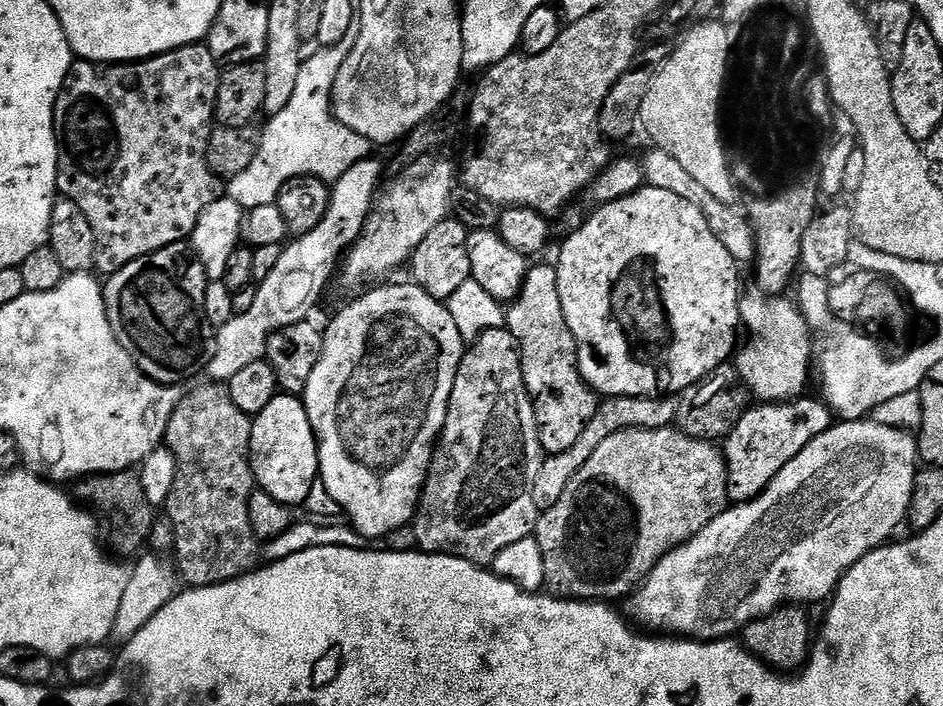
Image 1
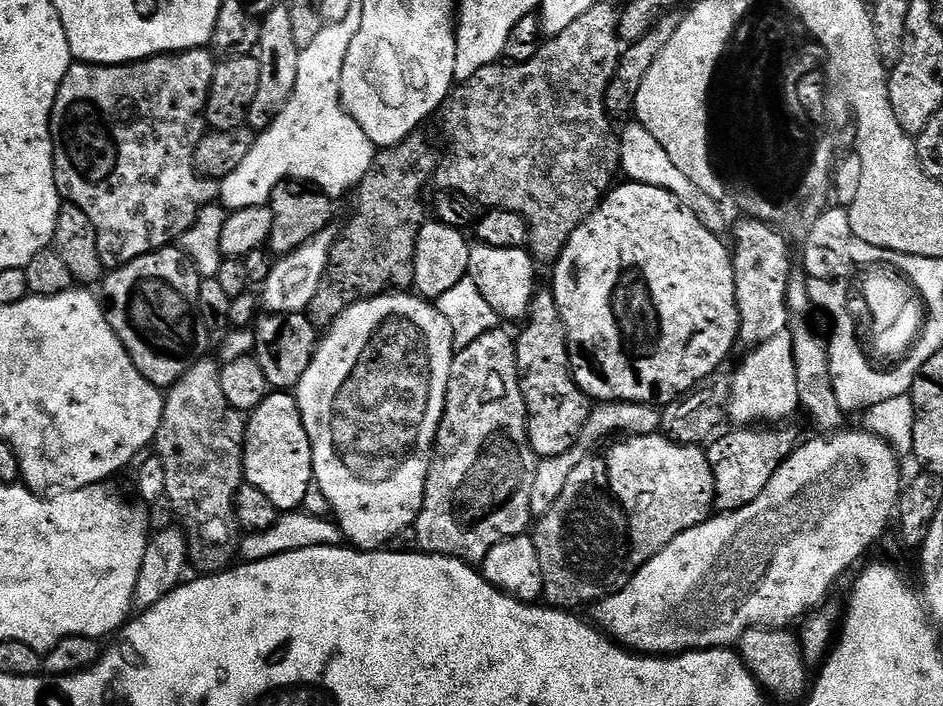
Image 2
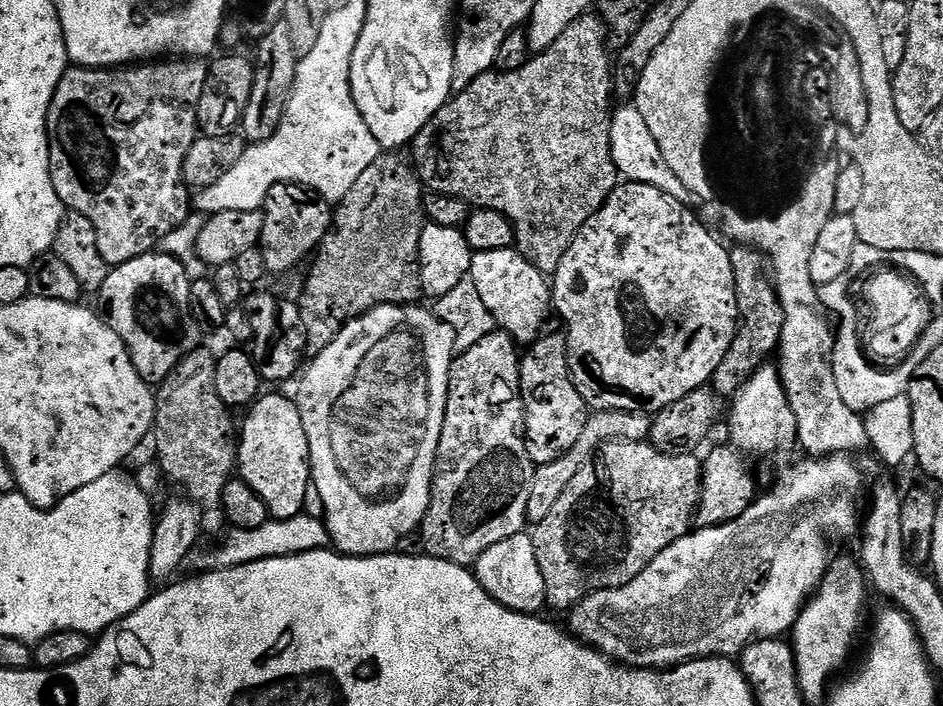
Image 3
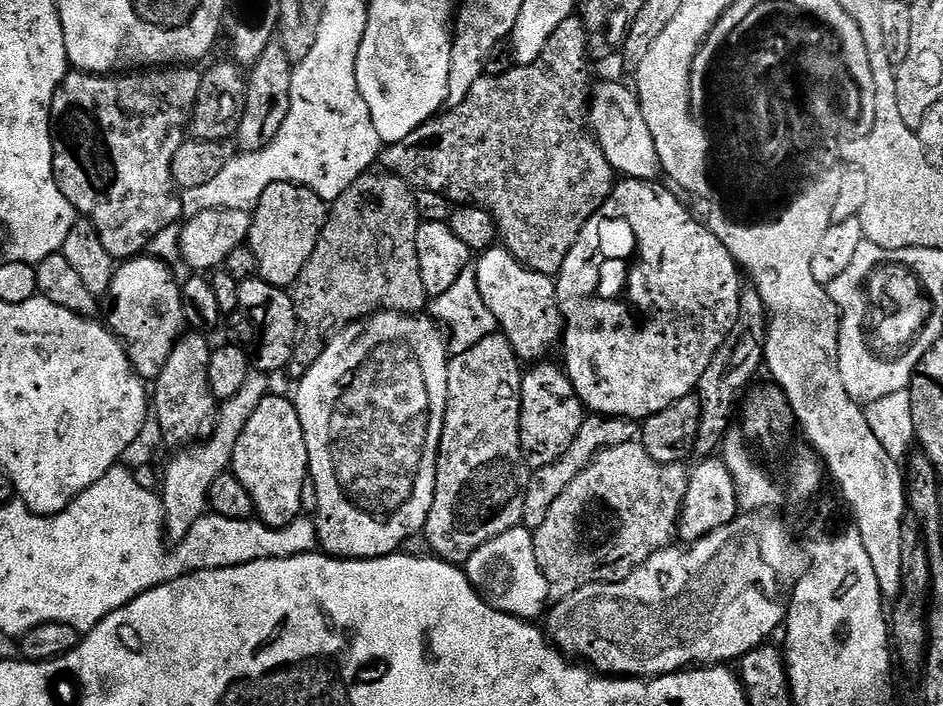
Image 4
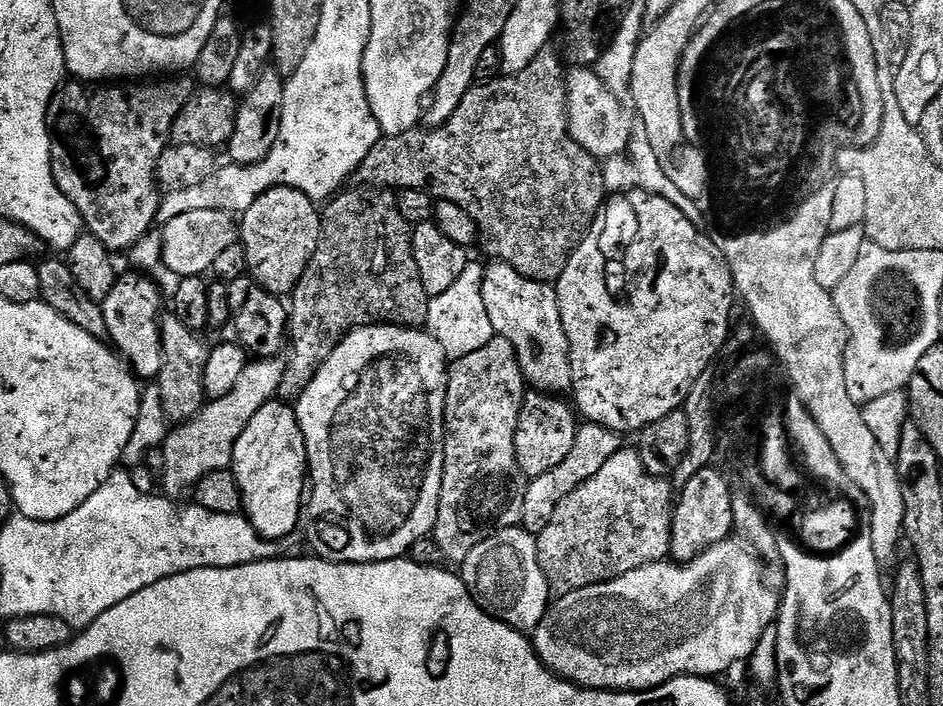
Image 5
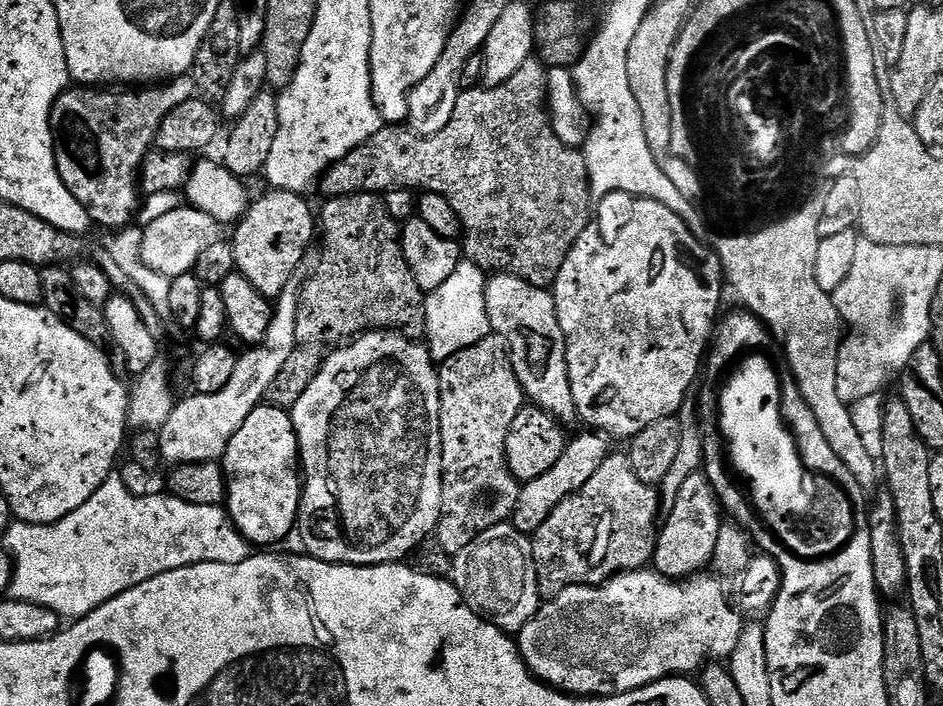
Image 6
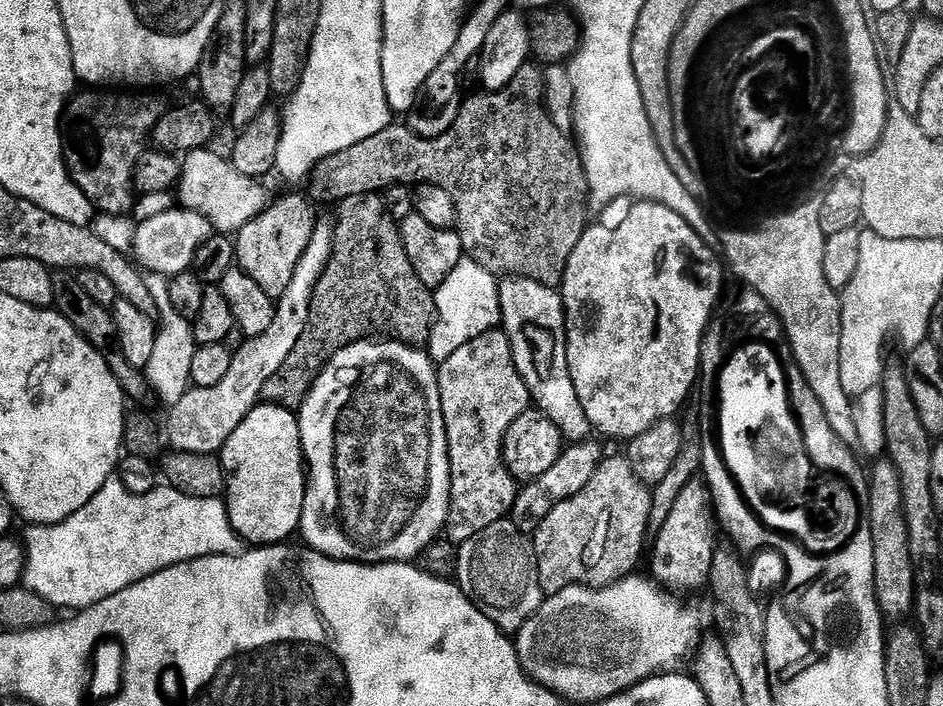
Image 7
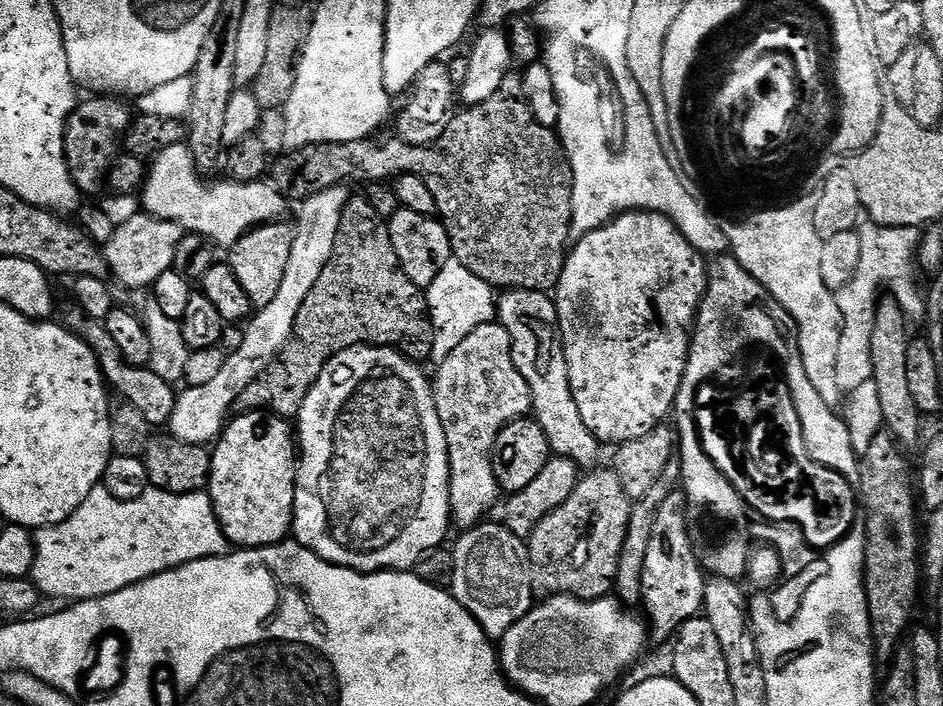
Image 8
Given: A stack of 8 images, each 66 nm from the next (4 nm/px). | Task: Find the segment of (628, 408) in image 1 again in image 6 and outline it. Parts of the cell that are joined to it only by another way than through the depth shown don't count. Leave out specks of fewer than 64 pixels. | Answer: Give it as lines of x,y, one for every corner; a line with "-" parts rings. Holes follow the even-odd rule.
584,430
581,436
573,435
562,450
562,458
558,458
558,462
554,462
554,466
550,466
546,474
534,478
521,487
518,506
514,506
514,514
510,521
512,525
525,534
536,533
542,526
542,522
546,522
546,518
554,514
554,510
563,500
582,490
582,486
586,486
586,482
594,478
598,466
602,466
604,459
610,455
608,444
610,444
609,437
595,430

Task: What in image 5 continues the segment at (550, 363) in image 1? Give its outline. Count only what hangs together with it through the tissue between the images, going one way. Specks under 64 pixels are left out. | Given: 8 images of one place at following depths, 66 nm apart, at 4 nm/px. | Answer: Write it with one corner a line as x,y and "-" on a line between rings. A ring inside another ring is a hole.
525,391
522,410
518,414
518,430
514,434
514,454
520,467
519,475
531,478
546,474
554,470
554,466
559,466
566,454
570,454
576,437
578,416
573,405
565,400
551,392

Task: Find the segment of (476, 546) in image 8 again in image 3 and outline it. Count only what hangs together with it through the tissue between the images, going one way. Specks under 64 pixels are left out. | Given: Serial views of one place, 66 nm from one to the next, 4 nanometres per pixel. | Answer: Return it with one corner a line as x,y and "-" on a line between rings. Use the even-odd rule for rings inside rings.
521,534
505,538
495,546
490,546
474,566
476,581
502,606
515,612
539,613
546,604
546,586
542,582
542,570
538,570
538,554
534,554
531,535

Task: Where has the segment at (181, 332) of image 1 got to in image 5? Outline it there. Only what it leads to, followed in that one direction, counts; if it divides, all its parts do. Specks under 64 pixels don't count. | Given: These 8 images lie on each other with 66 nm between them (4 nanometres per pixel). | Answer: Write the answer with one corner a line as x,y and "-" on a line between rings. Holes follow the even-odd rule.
140,274
132,275
136,276
128,276
125,280
124,277
117,279
114,290
110,290
110,294
104,299
107,339
141,381
152,382
160,375
164,353
160,337
162,293
151,279

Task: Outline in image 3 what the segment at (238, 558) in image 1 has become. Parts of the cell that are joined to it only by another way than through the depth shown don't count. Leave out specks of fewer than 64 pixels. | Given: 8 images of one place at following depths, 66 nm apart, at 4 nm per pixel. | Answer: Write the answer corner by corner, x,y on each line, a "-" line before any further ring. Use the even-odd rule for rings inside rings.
204,346
191,352
155,389
154,435
158,438
160,471
173,485
181,484
184,487
183,495
199,506
203,513
202,528
205,533
225,527
223,494
238,468
238,448
234,443
238,428
232,425
233,413
222,402
222,398
218,398
218,390
214,387
215,369
216,356

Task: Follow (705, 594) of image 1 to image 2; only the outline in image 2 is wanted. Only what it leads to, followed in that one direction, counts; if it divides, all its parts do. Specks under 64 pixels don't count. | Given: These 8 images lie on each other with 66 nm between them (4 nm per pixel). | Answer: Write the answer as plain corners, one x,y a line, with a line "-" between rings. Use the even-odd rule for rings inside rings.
840,430
835,434
820,434
817,435
817,440
808,440
799,445
796,451
792,455
786,457
780,464
780,469
774,474
774,478
770,478
770,482
766,486
766,490
762,490
762,494
758,498
754,498
754,502
750,502
746,506
742,506
736,512
726,512
723,514
716,514
709,518
706,522
702,522
698,526
694,526
690,530
686,530
682,534
678,534
678,538
674,538
674,542
670,542
670,546
666,546
658,554
654,554
654,558
650,558
650,562
646,562
646,566
642,566
642,570
638,570
638,574
634,579
629,582
622,590
618,590
614,594
610,594
605,600
599,601
595,605
594,611
596,611
596,617
594,617
595,623
598,625
601,632
612,637
621,648
627,648
637,654
643,654
646,656
674,656
682,652
704,652
708,648
728,648
735,645
742,638
742,634
746,634
748,628
788,628
792,626
795,620
803,621
805,617
809,615
813,610
819,609
820,604
828,596
828,591
879,542
880,538
884,534
884,530
887,528
888,523
893,523
894,517
897,515
900,507
900,494
902,491
902,479
900,480
900,460
901,457
897,452
888,445
885,440
878,438
874,434
865,432
863,430
857,430
857,432
848,432
849,430

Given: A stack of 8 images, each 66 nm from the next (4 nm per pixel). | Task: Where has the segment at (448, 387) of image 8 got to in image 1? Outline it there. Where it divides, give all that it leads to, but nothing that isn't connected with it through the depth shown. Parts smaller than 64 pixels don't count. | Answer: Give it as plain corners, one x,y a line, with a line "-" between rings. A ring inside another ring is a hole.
507,327
491,329
482,334
465,351
462,362
458,366
458,374
454,378
454,390
450,394
448,413
444,428
440,431
440,439
432,453
432,464
428,468
428,477
424,483
424,493
420,495
420,504
416,508
416,543
423,551
429,554
443,554
456,556
459,560
469,560
477,566
491,565
506,546
514,546
514,542
522,542
522,538
533,535
536,531
536,522
540,519
541,511
534,502
534,482
538,479
538,470
542,470
542,462
546,453
538,438
538,426
536,415
530,394
524,385
522,378
522,366
520,365
520,346
516,339
508,331

